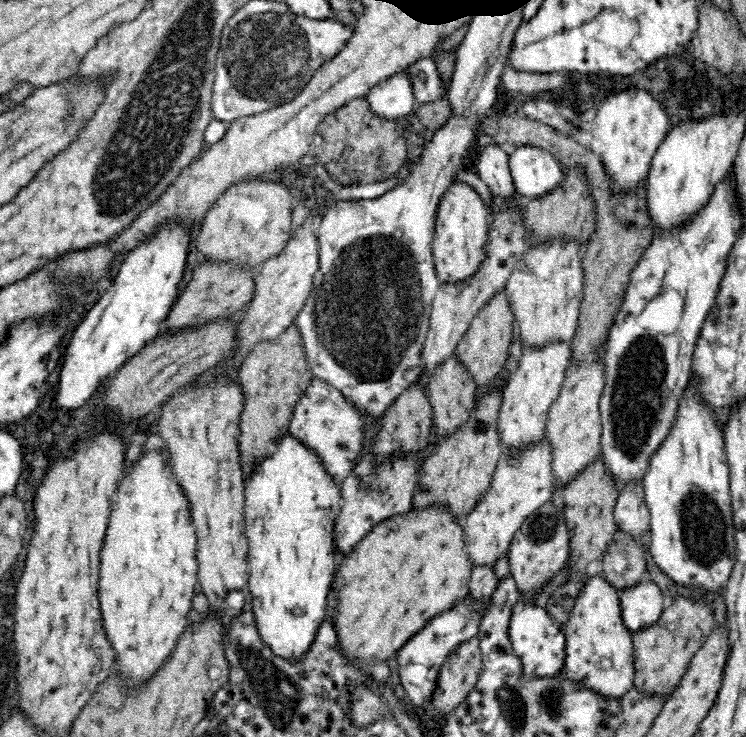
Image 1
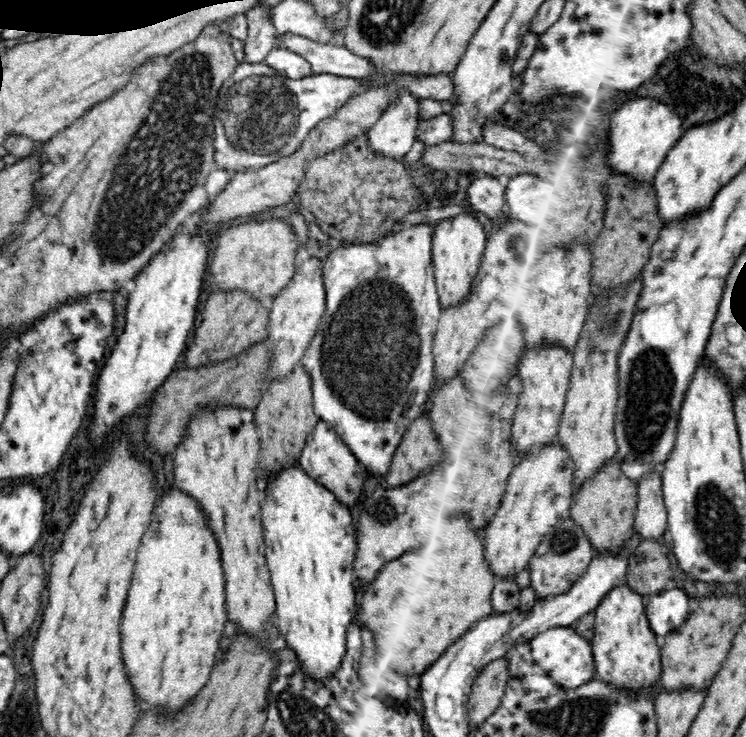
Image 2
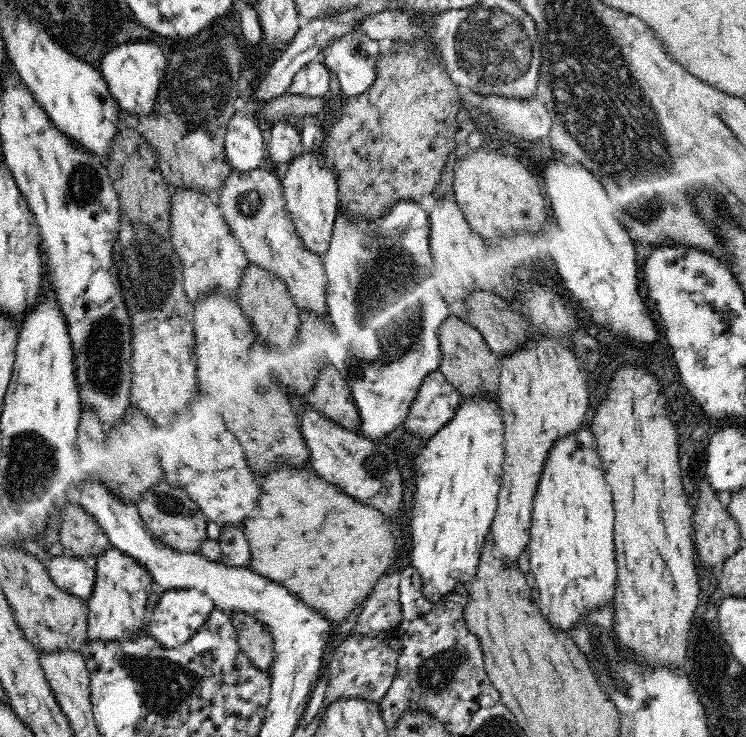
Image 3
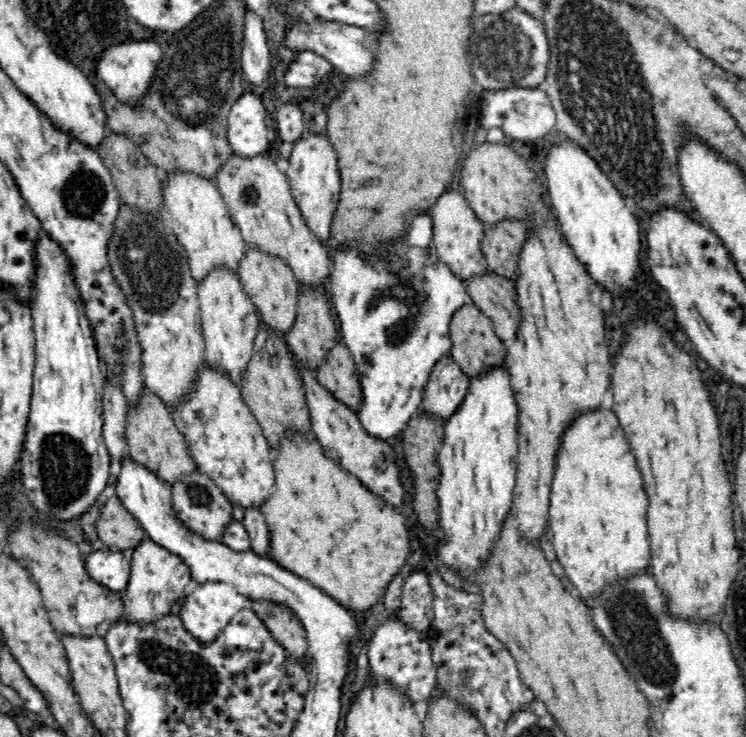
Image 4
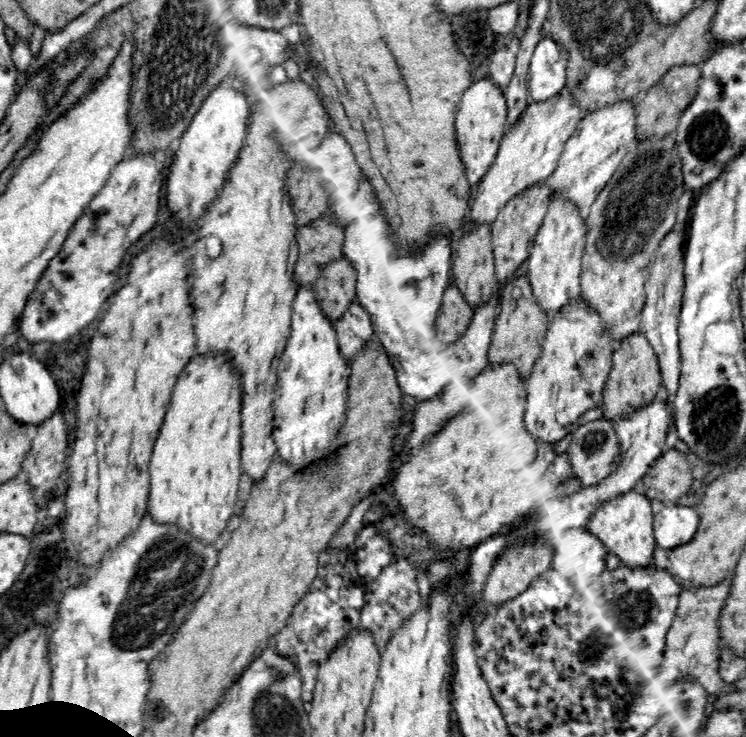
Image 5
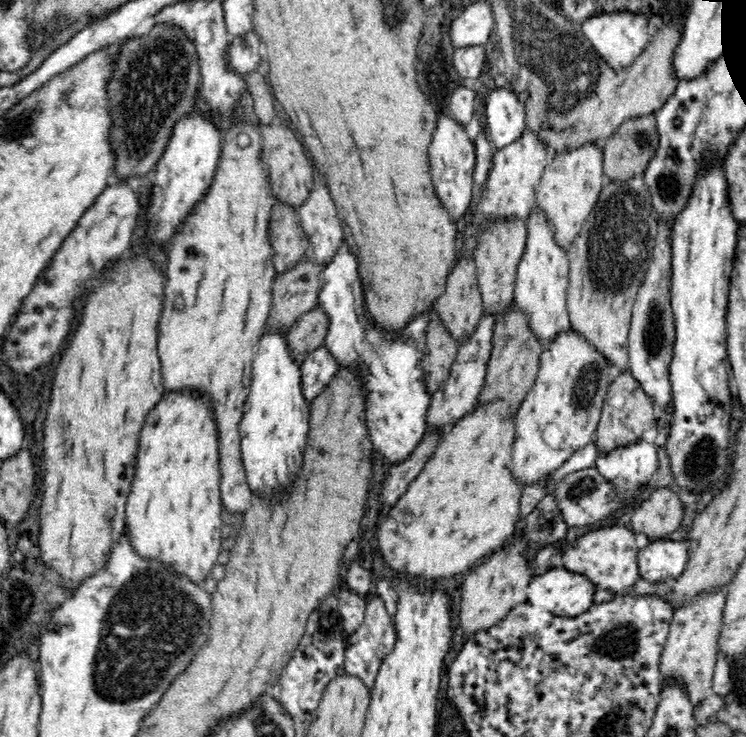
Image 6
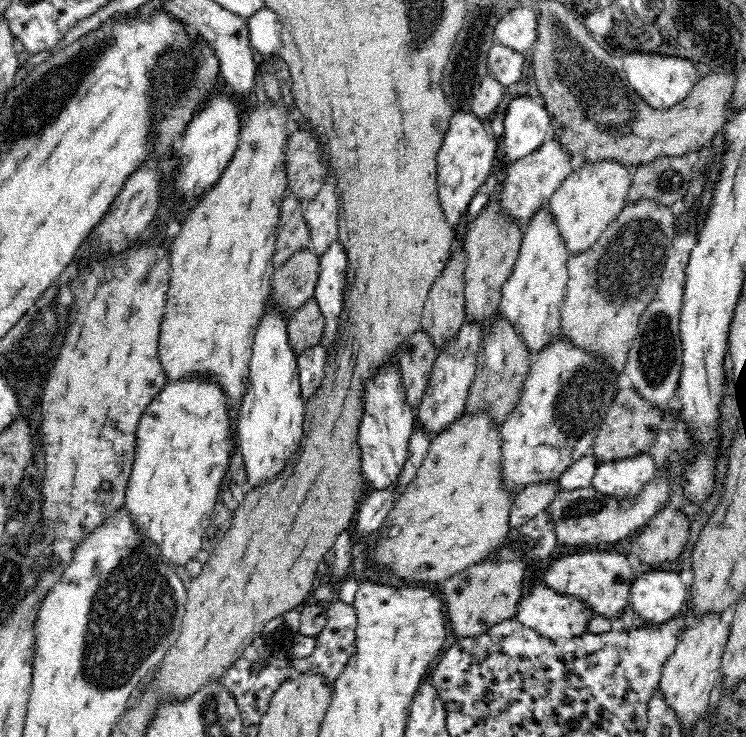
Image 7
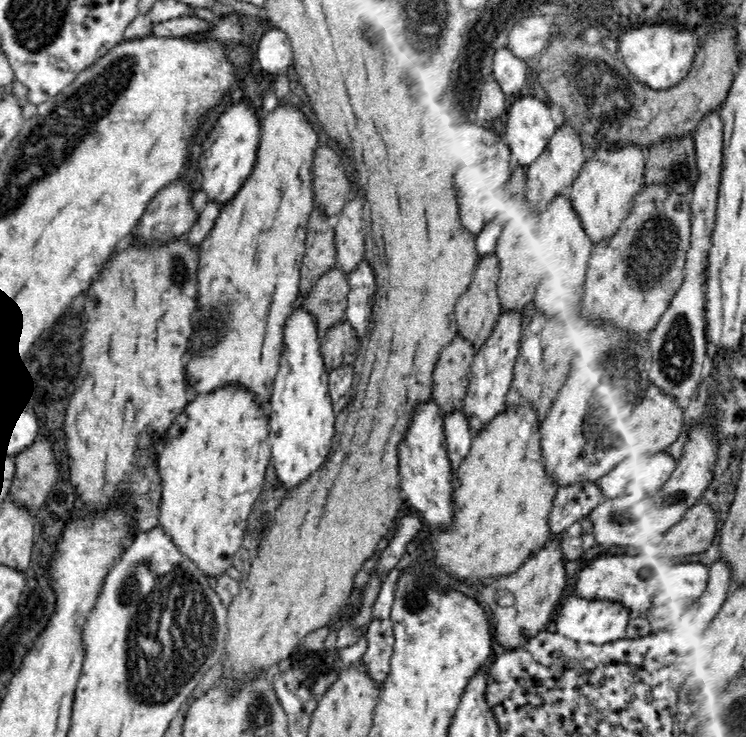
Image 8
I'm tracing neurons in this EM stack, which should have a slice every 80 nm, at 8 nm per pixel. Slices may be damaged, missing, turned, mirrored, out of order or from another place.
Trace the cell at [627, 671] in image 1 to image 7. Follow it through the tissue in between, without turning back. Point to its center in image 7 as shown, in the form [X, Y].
[604, 580]

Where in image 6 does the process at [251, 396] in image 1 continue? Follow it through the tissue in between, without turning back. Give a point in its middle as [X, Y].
[307, 335]

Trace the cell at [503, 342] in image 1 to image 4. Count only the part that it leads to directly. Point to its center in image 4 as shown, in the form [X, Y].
[268, 281]

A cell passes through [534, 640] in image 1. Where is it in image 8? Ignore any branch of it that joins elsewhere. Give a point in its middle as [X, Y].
[600, 622]

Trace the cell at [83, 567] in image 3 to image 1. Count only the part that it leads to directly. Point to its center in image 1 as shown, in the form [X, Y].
[642, 604]

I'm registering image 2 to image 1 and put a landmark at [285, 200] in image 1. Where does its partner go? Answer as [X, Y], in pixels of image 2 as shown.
[285, 247]

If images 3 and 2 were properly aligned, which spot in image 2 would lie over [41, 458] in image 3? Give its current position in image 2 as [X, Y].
[701, 497]

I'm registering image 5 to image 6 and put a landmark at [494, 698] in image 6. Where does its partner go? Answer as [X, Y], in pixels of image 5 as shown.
[516, 665]

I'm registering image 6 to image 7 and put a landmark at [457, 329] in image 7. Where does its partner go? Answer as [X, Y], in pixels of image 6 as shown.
[475, 308]

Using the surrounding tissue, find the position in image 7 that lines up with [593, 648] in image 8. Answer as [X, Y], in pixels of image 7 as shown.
[558, 636]

